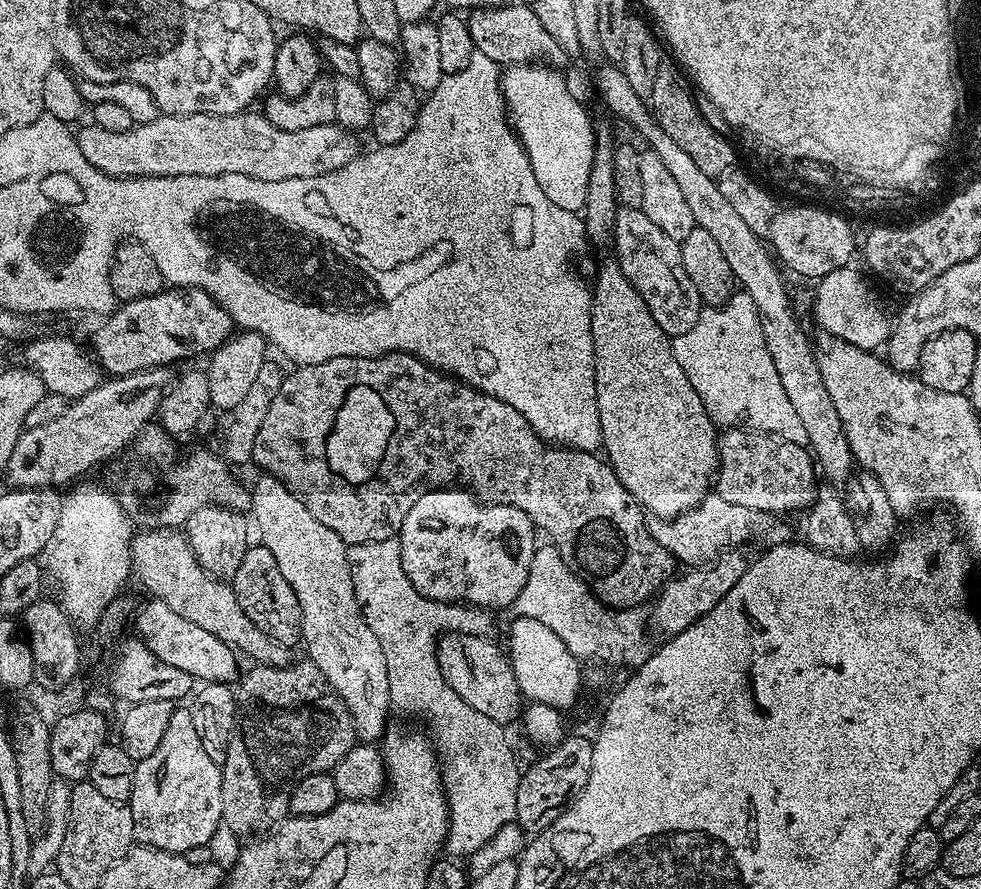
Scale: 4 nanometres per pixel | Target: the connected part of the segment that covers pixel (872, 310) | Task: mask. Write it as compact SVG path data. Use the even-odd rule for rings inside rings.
M856 266L839 268L830 274L819 277L816 297L812 300L812 316L821 329L821 333L858 346L876 350L887 345L890 331L890 312L880 305L874 289L868 285L869 277L856 269ZM868 279L868 280L867 280Z

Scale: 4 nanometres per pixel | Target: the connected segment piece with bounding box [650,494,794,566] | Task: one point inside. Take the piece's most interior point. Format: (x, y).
(697, 536)

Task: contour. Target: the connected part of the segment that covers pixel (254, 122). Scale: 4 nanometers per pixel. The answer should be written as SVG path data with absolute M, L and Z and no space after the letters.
M245 110L233 116L219 116L218 114L169 116L160 114L157 117L157 120L148 120L145 124L137 123L124 133L114 133L100 128L96 123L89 123L89 128L84 128L81 132L77 131L75 133L78 150L82 150L82 154L86 157L86 162L90 162L90 166L102 170L108 176L221 176L222 174L242 174L250 178L258 178L262 182L282 182L286 178L314 178L346 166L349 162L355 160L358 155L356 140L352 137L355 135L349 129L342 128L335 122L323 124L322 126L310 126L310 130L280 130L278 126L274 126L274 122L267 120L263 111L260 110Z

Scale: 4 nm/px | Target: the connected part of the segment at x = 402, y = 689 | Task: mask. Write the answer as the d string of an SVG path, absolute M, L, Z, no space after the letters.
M397 537L347 547L355 596L386 657L391 709L404 714L428 714L448 802L445 851L454 858L467 858L502 826L515 821L522 770L506 740L505 727L467 705L451 688L439 666L436 648L439 638L447 632L472 633L475 637L491 639L496 628L487 609L442 603L419 594L402 570L400 556Z

